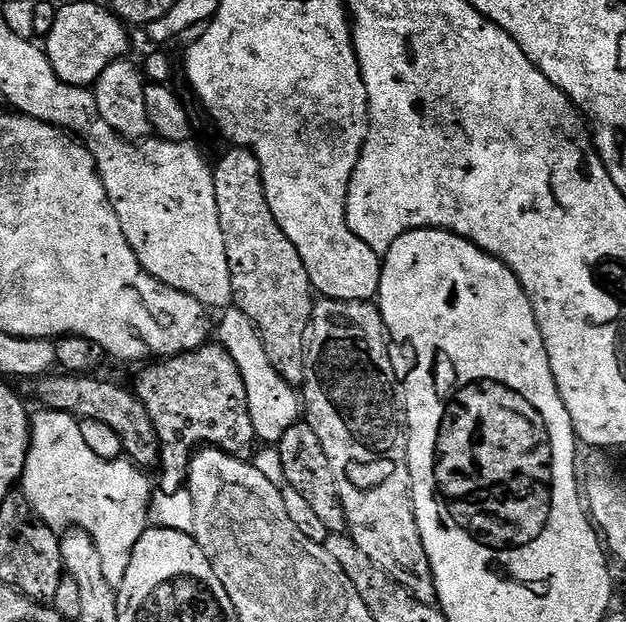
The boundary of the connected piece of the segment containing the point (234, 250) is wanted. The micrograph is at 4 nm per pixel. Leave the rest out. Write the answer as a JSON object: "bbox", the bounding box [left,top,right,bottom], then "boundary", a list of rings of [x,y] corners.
{"bbox":[213,147,316,385],"boundary":[[[246,147],[229,148],[230,152],[217,164],[213,164],[216,185],[216,209],[220,209],[220,233],[224,233],[224,249],[228,253],[228,269],[232,277],[232,303],[235,308],[252,321],[262,339],[264,353],[272,361],[272,369],[292,385],[302,385],[306,381],[306,349],[310,333],[310,318],[314,312],[316,292],[310,284],[308,269],[296,253],[296,245],[284,237],[284,229],[276,225],[272,209],[268,209],[268,197],[264,193],[260,161]]]}

